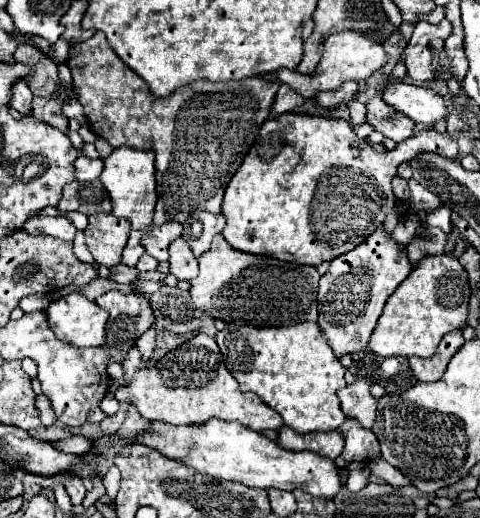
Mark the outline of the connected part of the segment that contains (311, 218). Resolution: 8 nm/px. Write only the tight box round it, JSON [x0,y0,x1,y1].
[222,114,458,266]

